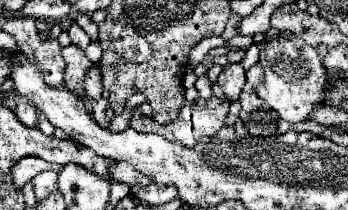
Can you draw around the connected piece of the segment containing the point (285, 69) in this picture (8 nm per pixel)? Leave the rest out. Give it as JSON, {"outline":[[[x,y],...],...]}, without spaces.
{"outline":[[[270,30],[266,34],[266,40],[262,42],[260,62],[266,74],[266,82],[258,86],[258,96],[272,110],[276,110],[282,120],[288,120],[292,124],[308,120],[310,114],[326,100],[324,86],[328,86],[328,70],[322,66],[320,54],[296,34],[278,32],[278,36],[274,36],[274,30]]]}

